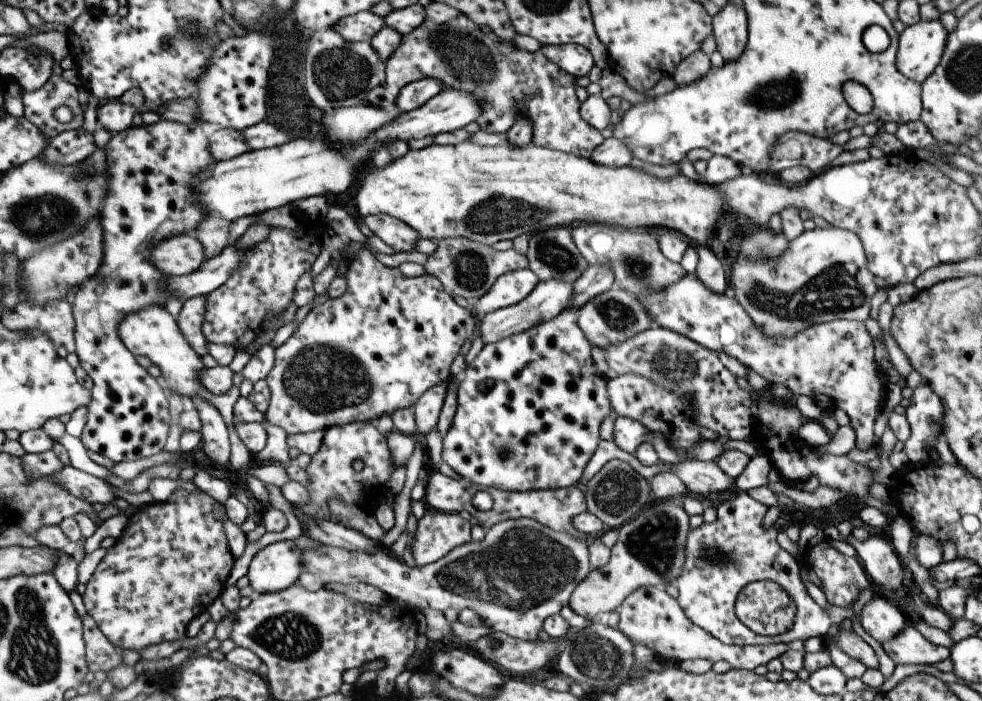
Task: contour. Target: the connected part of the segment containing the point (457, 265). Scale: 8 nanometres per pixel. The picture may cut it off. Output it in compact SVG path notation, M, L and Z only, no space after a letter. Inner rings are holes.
M463 237L433 241L436 249L432 255L428 255L428 260L424 262L424 271L438 278L447 294L452 297L464 297L470 304L486 295L501 275L526 269L529 264L526 254L519 254L513 249L498 251L493 247Z

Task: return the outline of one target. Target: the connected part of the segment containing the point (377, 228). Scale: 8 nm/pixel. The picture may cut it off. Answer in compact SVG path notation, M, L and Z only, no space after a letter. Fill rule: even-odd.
M384 214L369 215L361 221L396 253L415 250L418 234L404 222Z

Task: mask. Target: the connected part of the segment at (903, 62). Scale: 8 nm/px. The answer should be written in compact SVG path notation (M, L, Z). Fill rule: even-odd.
M941 20L922 21L899 34L896 68L909 80L922 83L938 67L949 38Z

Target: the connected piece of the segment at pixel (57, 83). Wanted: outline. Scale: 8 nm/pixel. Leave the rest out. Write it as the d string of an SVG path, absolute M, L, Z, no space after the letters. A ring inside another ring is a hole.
M52 72L50 79L38 91L27 92L21 87L20 90L25 118L48 139L83 126L84 112L78 100L79 90L62 76ZM60 106L68 106L72 110L74 118L70 123L60 124L54 118L54 111Z

